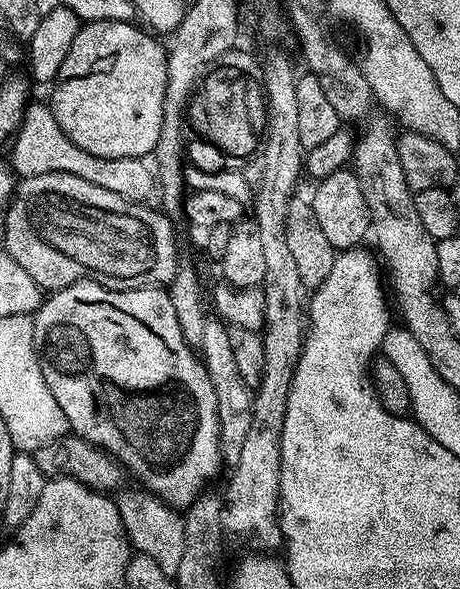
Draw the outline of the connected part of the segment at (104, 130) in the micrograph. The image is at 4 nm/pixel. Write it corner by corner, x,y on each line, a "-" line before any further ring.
93,20
84,23
73,38
73,46
69,46
69,54
65,58
65,62
61,62
58,80
54,81
53,87
50,89
52,92
49,107
57,118
57,126
61,126
63,133
77,146
81,146
81,150
85,150
97,158
147,158
154,153
157,138
161,138
161,120
165,106
165,82
167,81
167,49
162,43
158,44
154,40
156,37
150,31
142,32
141,29
134,28
135,26
134,23
126,20

